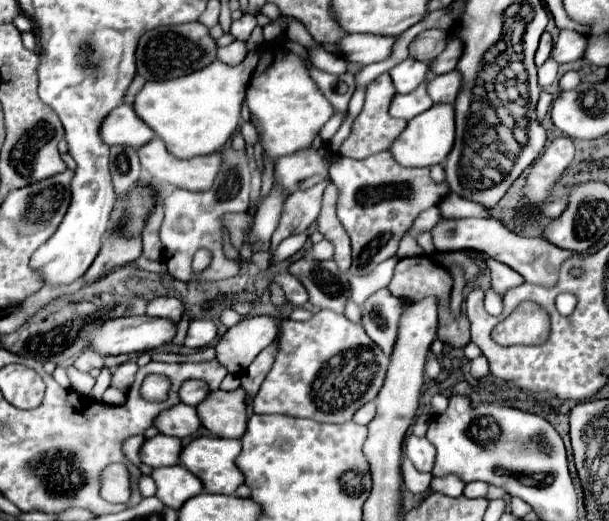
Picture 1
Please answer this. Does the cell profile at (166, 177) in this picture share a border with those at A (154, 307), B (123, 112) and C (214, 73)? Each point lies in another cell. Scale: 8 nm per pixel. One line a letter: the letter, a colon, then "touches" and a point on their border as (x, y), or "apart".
A: apart
B: touches (145, 144)
C: touches (181, 157)

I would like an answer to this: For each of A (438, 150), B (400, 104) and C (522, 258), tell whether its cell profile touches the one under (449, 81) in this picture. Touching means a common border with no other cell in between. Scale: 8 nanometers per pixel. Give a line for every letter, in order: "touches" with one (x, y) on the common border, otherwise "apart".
A: touches (443, 103)
B: touches (427, 90)
C: apart

